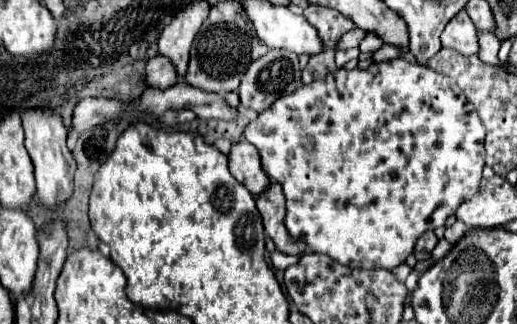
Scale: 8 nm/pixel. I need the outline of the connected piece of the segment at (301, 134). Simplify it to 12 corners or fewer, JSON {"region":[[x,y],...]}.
{"region":[[404,57],[244,131],[312,253],[394,269],[478,191],[486,131]]}

